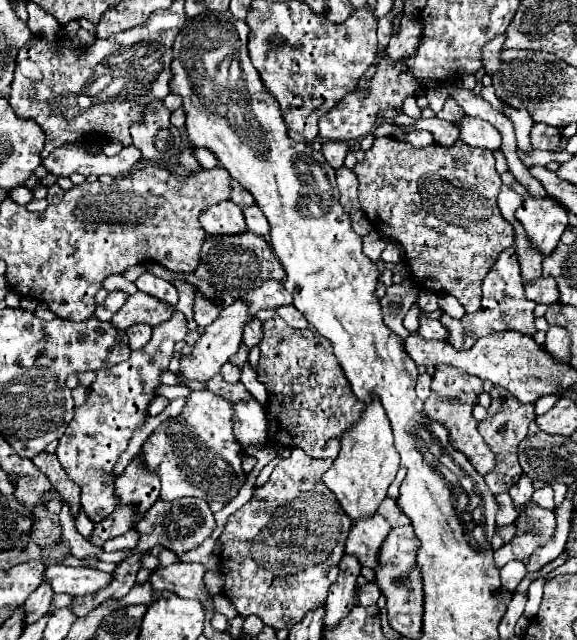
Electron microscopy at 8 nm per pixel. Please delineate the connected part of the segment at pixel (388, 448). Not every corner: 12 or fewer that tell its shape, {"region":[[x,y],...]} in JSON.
{"region":[[379,400],[323,474],[351,522],[371,518],[399,470]]}

